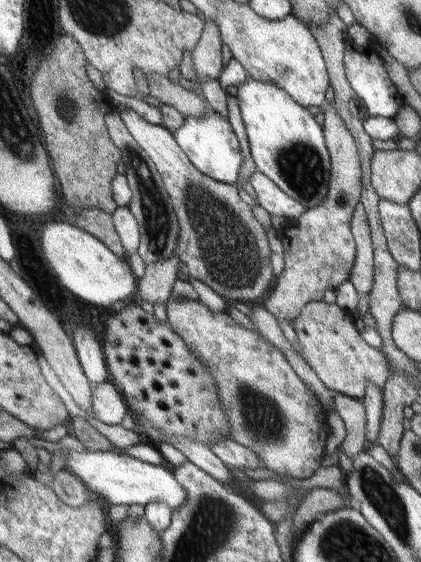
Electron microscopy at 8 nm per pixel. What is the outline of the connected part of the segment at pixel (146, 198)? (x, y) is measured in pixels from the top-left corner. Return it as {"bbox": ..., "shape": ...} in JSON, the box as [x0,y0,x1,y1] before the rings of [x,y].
{"bbox":[104,109,179,265],"shape":[[[117,109],[106,113],[104,122],[109,139],[119,150],[119,162],[121,161],[125,166],[124,176],[132,193],[127,209],[129,209],[139,226],[140,240],[136,252],[145,265],[168,260],[173,256],[179,240],[179,223],[176,221],[175,209],[172,207],[172,200],[168,196],[162,177],[149,156],[137,145],[136,140],[124,126]]]}

